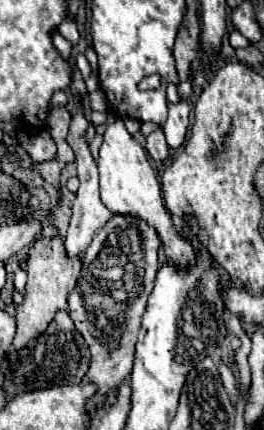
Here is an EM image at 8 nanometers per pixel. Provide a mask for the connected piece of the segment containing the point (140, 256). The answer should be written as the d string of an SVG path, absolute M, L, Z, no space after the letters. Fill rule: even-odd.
M114 215L94 235L84 253L78 285L68 295L68 311L92 353L88 379L98 385L98 393L88 401L88 409L98 405L102 395L120 385L132 371L134 345L158 271L158 251L160 239L152 227L148 227L142 219ZM110 267L124 269L122 289L114 289L114 285L104 289L104 271Z

